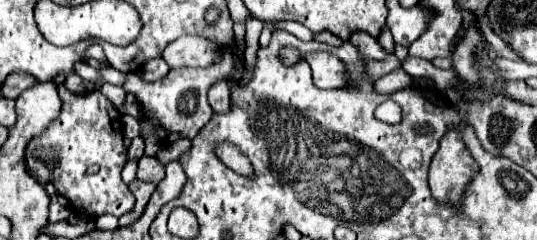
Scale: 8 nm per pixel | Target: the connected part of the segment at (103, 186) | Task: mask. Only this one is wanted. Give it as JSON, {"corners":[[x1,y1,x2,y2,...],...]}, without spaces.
{"corners":[[64,85,58,91,62,97,60,119,54,119,40,137,28,143,28,171,42,185,48,181,54,183,58,193,66,195,74,209,82,207,92,217,102,213,120,217,134,207,134,195,120,177,128,159,128,149,124,147,124,135,120,131,120,113,118,121,110,117,110,101,100,91,74,95]]}

